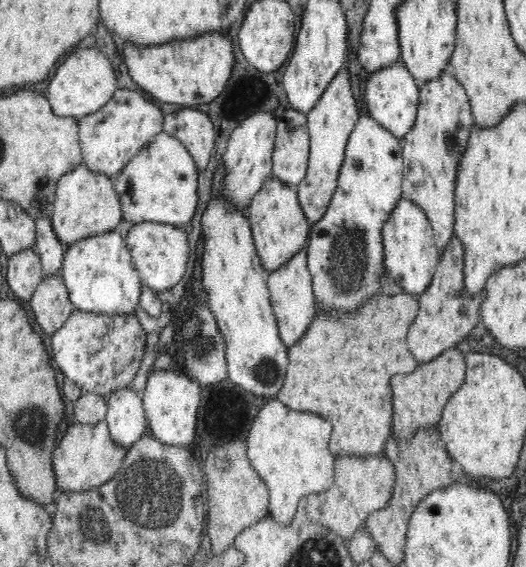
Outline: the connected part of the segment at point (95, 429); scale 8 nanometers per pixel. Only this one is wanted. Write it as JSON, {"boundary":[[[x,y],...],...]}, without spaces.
{"boundary":[[[106,420],[96,425],[73,422],[66,435],[53,449],[53,470],[57,487],[64,492],[84,492],[110,481],[120,469],[128,449],[118,445],[111,437]]]}

